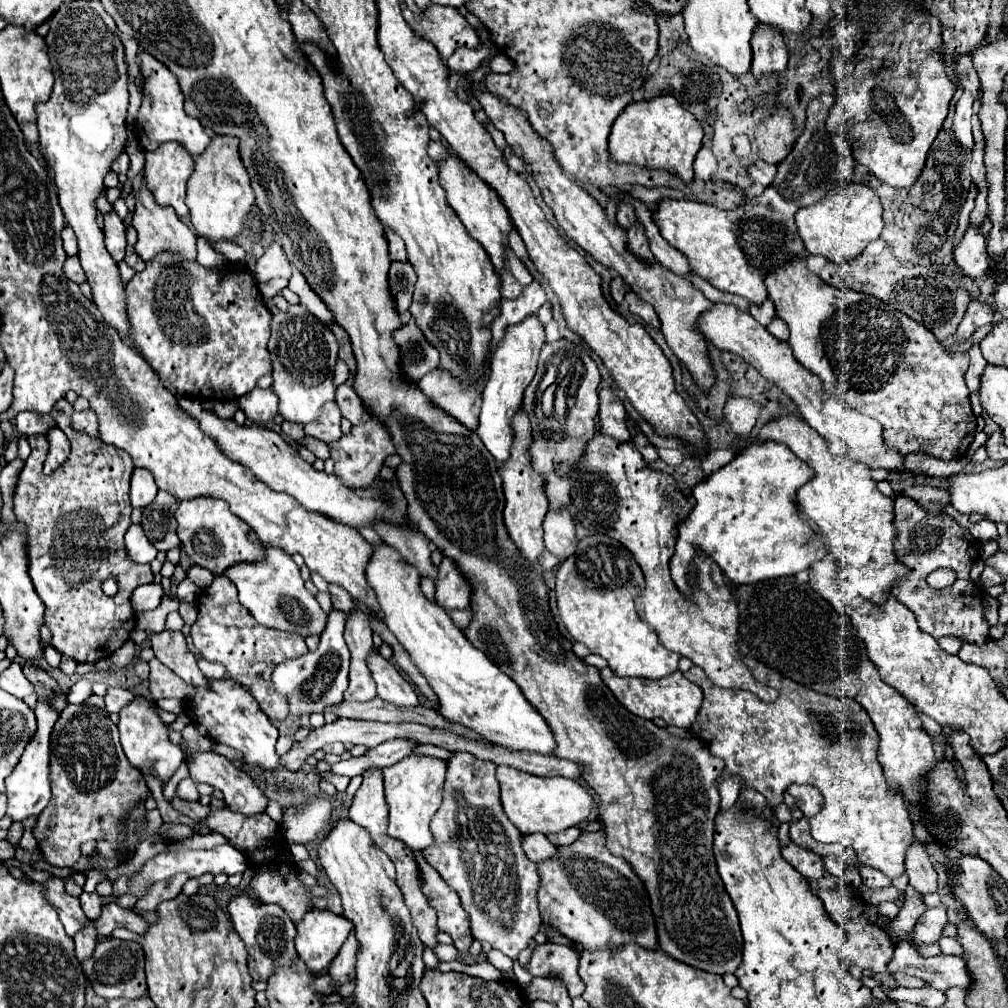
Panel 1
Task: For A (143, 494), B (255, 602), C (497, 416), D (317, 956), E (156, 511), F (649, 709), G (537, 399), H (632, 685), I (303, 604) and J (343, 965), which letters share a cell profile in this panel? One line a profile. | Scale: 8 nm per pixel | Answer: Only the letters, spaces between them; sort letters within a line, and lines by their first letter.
A
B I
C
D
E
F H
G
J

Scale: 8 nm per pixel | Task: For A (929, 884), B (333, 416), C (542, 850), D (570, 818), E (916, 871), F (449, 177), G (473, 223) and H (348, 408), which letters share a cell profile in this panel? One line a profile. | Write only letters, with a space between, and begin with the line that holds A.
A E
B
C
D
F G
H

